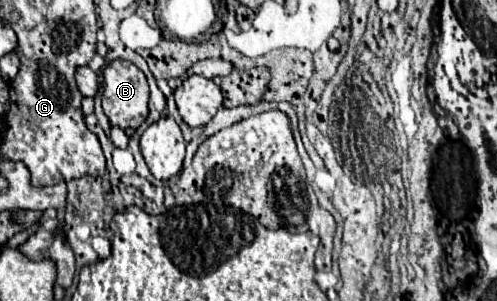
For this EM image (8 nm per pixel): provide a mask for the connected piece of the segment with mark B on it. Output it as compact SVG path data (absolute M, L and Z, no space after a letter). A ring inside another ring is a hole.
M112 60L102 70L100 84L102 84L102 108L110 124L126 130L126 128L138 128L146 120L150 90L148 90L146 76L134 64L130 64L128 60Z

